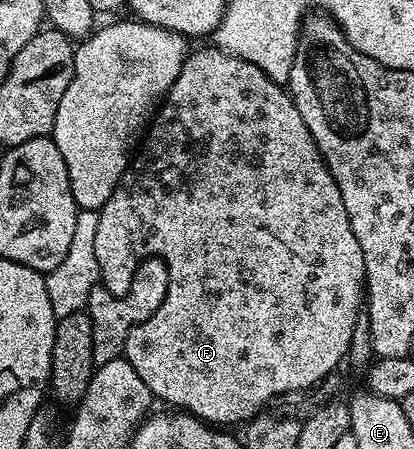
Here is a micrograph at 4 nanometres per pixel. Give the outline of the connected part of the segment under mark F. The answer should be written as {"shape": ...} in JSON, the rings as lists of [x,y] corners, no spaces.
{"shape":[[[208,46],[208,48],[199,48],[188,55],[186,62],[181,66],[181,74],[177,74],[177,82],[173,82],[173,86],[167,92],[165,99],[160,103],[149,127],[146,129],[145,135],[142,137],[141,143],[138,145],[137,151],[132,155],[127,169],[123,171],[123,176],[119,179],[119,184],[113,190],[113,194],[109,198],[109,202],[105,202],[103,207],[98,209],[99,221],[97,222],[97,239],[94,240],[97,253],[97,266],[99,267],[99,278],[101,286],[105,290],[109,290],[109,294],[114,296],[123,296],[131,288],[131,283],[137,278],[135,272],[139,268],[139,263],[142,260],[147,260],[150,256],[160,256],[167,263],[167,297],[158,301],[155,313],[151,315],[145,322],[141,322],[137,326],[133,326],[133,330],[129,330],[129,338],[125,338],[125,346],[123,347],[123,356],[129,362],[129,366],[133,366],[133,370],[137,370],[137,375],[141,377],[141,382],[145,382],[145,386],[149,386],[152,397],[156,401],[164,400],[164,405],[170,406],[175,410],[182,410],[191,413],[199,420],[206,420],[212,426],[231,426],[227,424],[246,425],[247,421],[253,417],[260,415],[264,411],[263,408],[271,399],[282,398],[289,392],[297,392],[300,394],[306,393],[306,388],[322,385],[323,381],[328,376],[336,371],[342,360],[348,359],[351,351],[351,338],[353,336],[353,326],[357,314],[361,311],[361,305],[365,300],[365,258],[361,246],[357,246],[357,237],[353,235],[353,226],[349,222],[349,214],[345,214],[345,202],[341,202],[341,190],[337,190],[337,182],[333,178],[333,174],[328,170],[327,164],[323,161],[323,155],[319,153],[319,148],[313,142],[313,134],[309,134],[309,126],[305,126],[305,118],[301,118],[301,114],[297,110],[297,106],[291,100],[290,91],[282,84],[275,84],[271,81],[260,68],[253,66],[253,62],[237,58],[229,52],[224,52],[222,48]]]}

